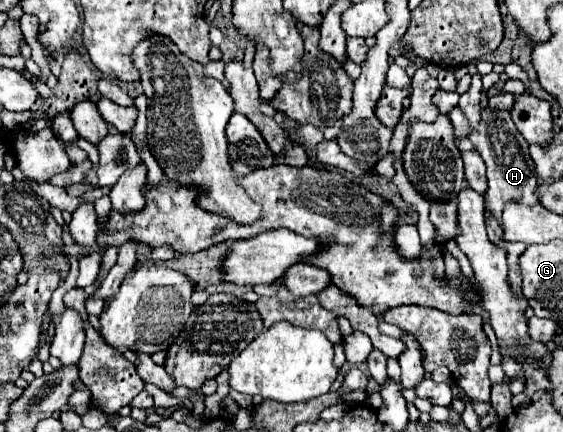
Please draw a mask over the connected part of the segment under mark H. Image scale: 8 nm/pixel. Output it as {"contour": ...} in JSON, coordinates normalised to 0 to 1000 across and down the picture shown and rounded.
{"contour":[[[856,255],[856,278],[849,296],[835,292],[831,310],[835,329],[845,338],[853,352],[860,380],[863,380],[863,407],[867,407],[867,440],[860,449],[863,458],[863,481],[888,509],[895,468],[913,463],[913,468],[934,468],[934,472],[952,472],[948,435],[956,431],[952,421],[952,384],[938,356],[938,333],[931,329],[927,310],[913,292],[906,259],[902,255]]]}

